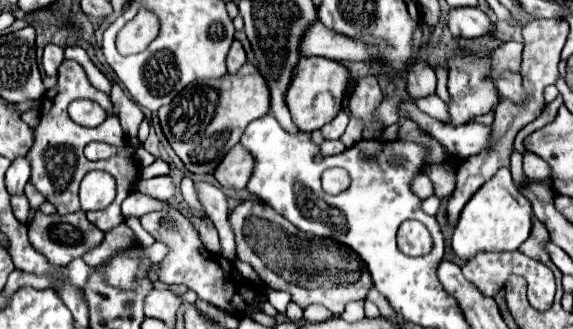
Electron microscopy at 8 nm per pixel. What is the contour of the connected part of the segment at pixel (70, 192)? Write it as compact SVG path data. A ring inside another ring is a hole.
M64 60L62 66L58 68L58 84L56 88L48 90L44 94L44 102L42 108L40 108L40 124L34 132L34 146L30 148L28 152L28 160L30 160L30 166L32 166L32 176L30 176L30 182L46 196L48 202L52 202L58 210L58 214L70 214L70 212L78 212L80 210L80 200L78 200L78 186L84 178L84 174L92 172L92 170L104 170L108 174L114 176L116 180L116 198L114 202L104 208L104 210L98 210L98 212L86 212L88 220L100 228L102 232L108 232L110 228L118 226L124 216L120 212L120 204L122 200L132 192L132 186L138 178L138 164L136 164L136 158L128 152L128 138L126 134L122 132L120 128L120 122L118 122L118 116L112 112L112 102L110 102L110 96L106 96L104 92L96 90L82 66L78 62L72 62L72 60ZM76 98L88 98L88 100L94 100L98 102L106 112L106 120L96 126L96 128L86 128L86 126L80 126L76 124L70 116L68 116L68 104ZM90 142L106 142L106 144L112 144L116 146L116 154L108 160L100 160L100 162L90 162L86 156L84 156L84 146L90 144Z

